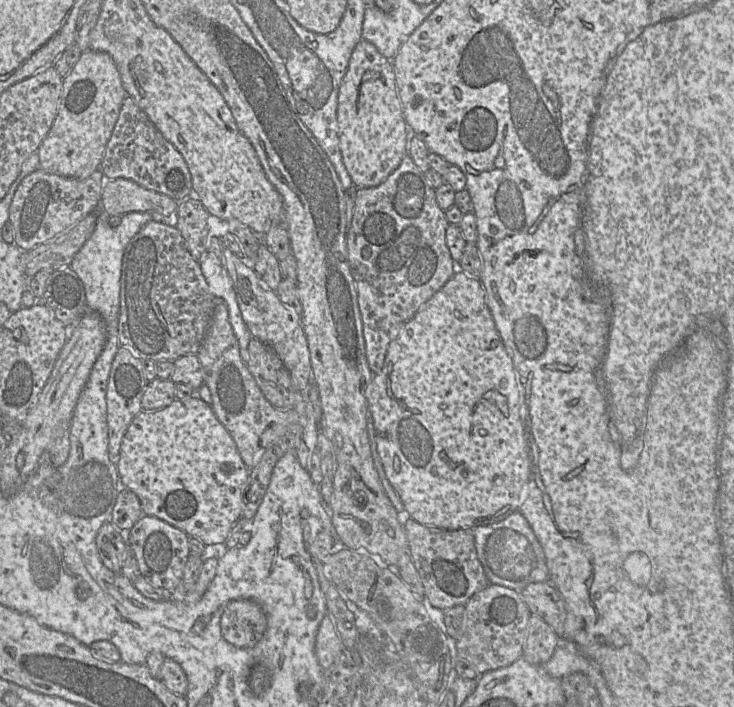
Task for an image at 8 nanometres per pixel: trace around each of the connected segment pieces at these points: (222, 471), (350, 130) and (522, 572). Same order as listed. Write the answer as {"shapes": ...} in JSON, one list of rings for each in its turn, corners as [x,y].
{"shapes":[[[[194,392],[194,396],[176,399],[171,405],[156,411],[141,411],[129,425],[121,444],[119,456],[116,458],[117,471],[121,487],[134,492],[141,503],[143,515],[157,517],[170,525],[183,530],[188,536],[198,538],[204,545],[222,544],[227,540],[233,525],[241,519],[243,509],[243,491],[248,481],[248,467],[243,462],[236,444],[226,428],[217,419],[212,407],[202,401]]],[[[364,39],[355,46],[340,84],[337,125],[342,161],[357,188],[381,184],[407,154],[406,121],[392,61]]],[[[513,512],[505,519],[473,528],[477,557],[490,584],[497,584],[521,591],[535,582],[550,582],[546,556],[526,518]]]]}

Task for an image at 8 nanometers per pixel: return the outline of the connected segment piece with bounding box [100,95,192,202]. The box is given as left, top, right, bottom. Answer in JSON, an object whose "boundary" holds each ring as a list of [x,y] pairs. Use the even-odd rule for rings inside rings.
{"boundary":[[[127,95],[106,145],[101,171],[106,179],[126,178],[176,201],[189,197],[192,178],[181,153],[159,132],[135,100]]]}

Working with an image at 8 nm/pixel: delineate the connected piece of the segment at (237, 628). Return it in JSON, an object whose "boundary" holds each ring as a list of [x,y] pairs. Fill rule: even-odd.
{"boundary":[[[251,599],[231,600],[220,620],[224,639],[238,648],[251,648],[264,636],[267,617],[261,605]]]}

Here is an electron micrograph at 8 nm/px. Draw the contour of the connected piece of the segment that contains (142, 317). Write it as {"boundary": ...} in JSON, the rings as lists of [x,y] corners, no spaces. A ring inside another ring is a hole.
{"boundary":[[[147,222],[128,242],[122,258],[120,279],[119,342],[141,360],[170,360],[197,354],[212,321],[214,297],[200,265],[188,250],[176,226]]]}

